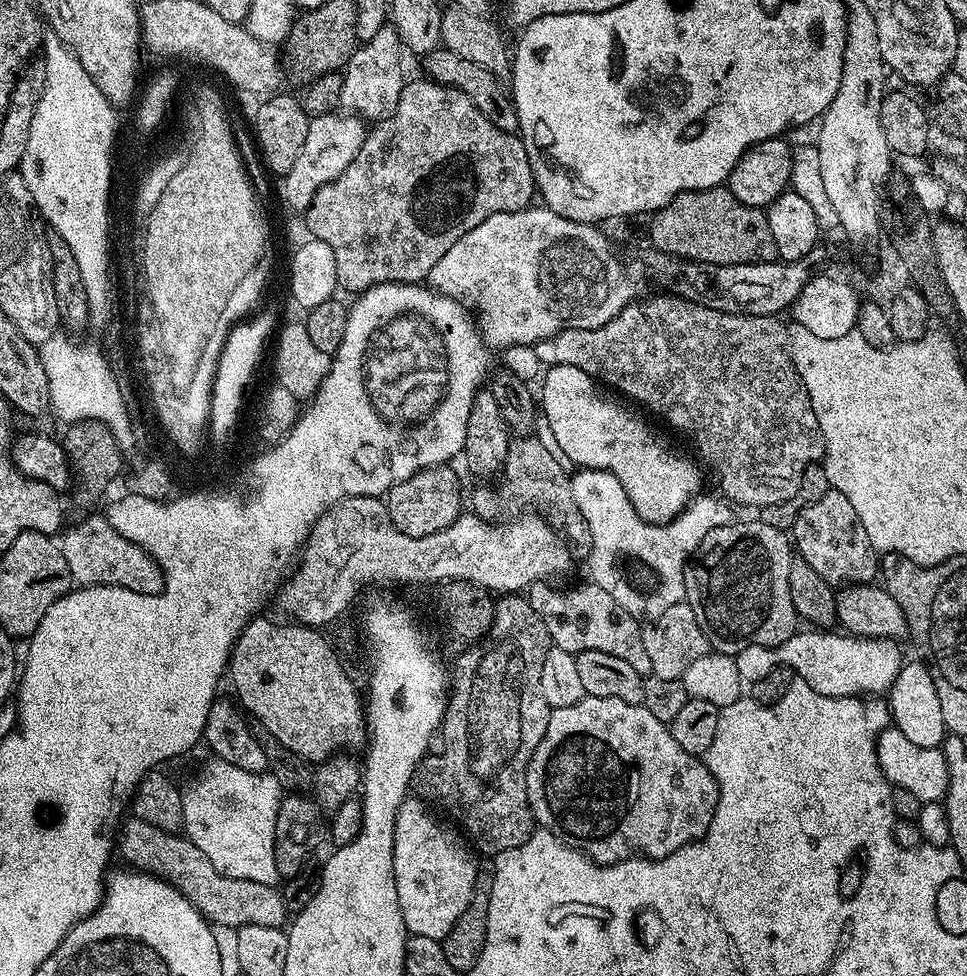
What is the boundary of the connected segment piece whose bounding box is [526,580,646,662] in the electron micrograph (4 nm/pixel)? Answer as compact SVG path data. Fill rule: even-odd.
M535 580L526 590L526 599L534 610L546 622L546 630L550 634L553 645L570 653L586 650L602 650L602 654L614 654L628 662L626 658L626 620L630 632L634 630L634 642L638 652L646 654L646 646L642 646L642 624L636 620L618 602L610 598L606 590L597 587L592 592L555 592L548 580Z

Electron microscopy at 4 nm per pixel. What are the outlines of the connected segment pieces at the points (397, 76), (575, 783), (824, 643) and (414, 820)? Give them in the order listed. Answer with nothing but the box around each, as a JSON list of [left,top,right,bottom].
[[339,26,406,122],[526,694,720,864],[735,628,904,697],[392,798,478,941]]

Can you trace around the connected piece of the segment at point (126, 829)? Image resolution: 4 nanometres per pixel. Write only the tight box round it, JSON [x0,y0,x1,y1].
[117,816,288,928]

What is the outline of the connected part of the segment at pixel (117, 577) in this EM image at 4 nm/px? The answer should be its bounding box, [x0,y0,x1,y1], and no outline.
[59,514,162,596]

